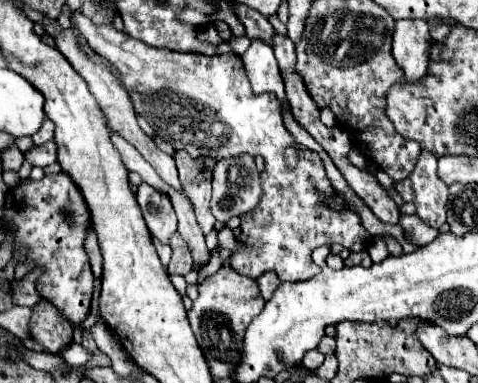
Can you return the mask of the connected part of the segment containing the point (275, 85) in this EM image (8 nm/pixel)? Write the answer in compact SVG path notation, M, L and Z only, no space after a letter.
M253 39L251 47L241 55L241 59L245 63L253 93L275 93L279 101L285 101L285 85L271 45Z

